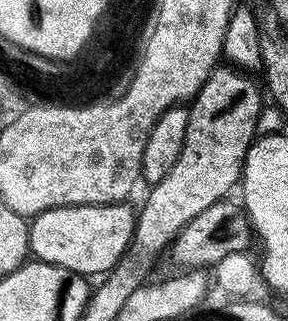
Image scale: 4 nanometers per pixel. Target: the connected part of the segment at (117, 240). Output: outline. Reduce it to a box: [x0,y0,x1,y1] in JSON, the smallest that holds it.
[29,203,136,275]

